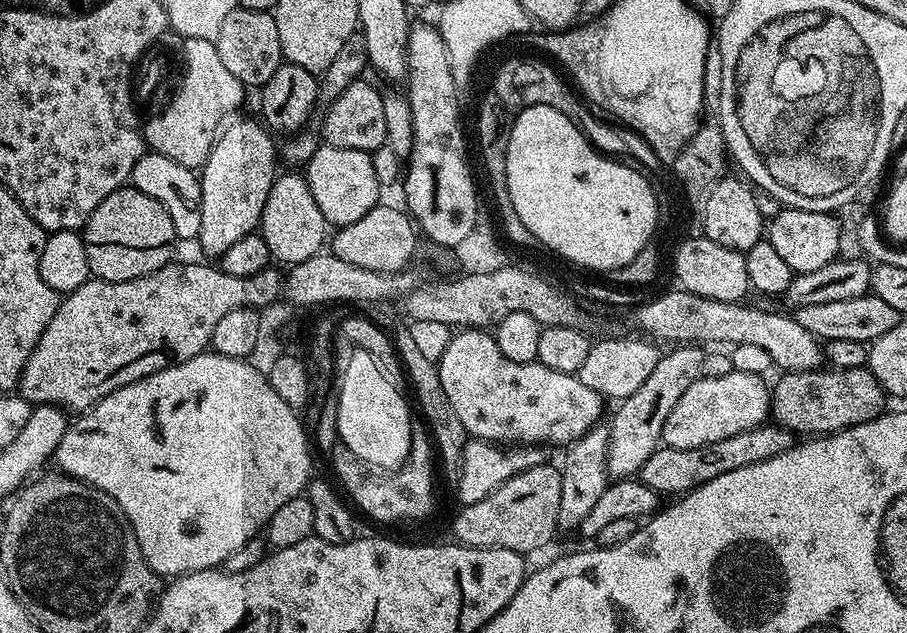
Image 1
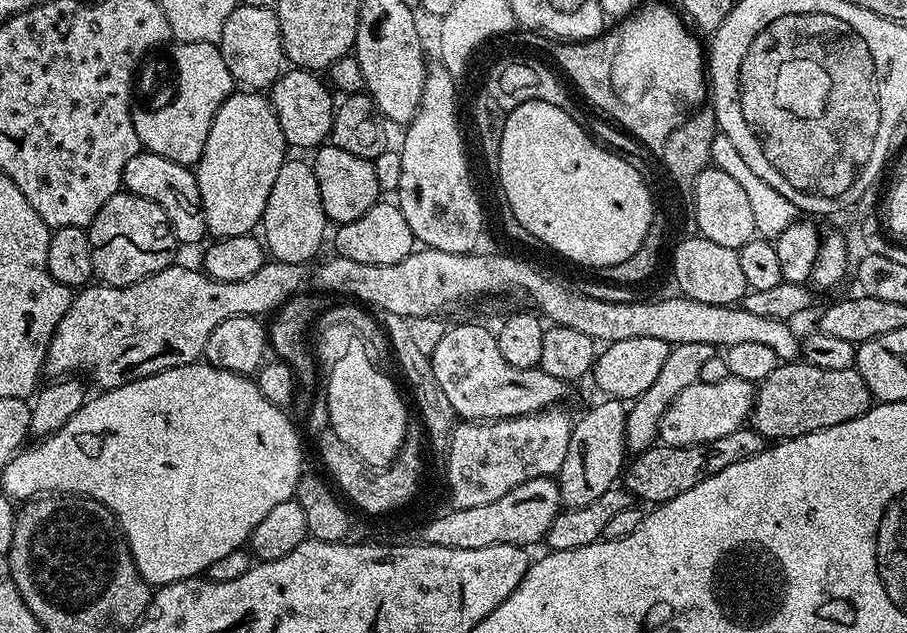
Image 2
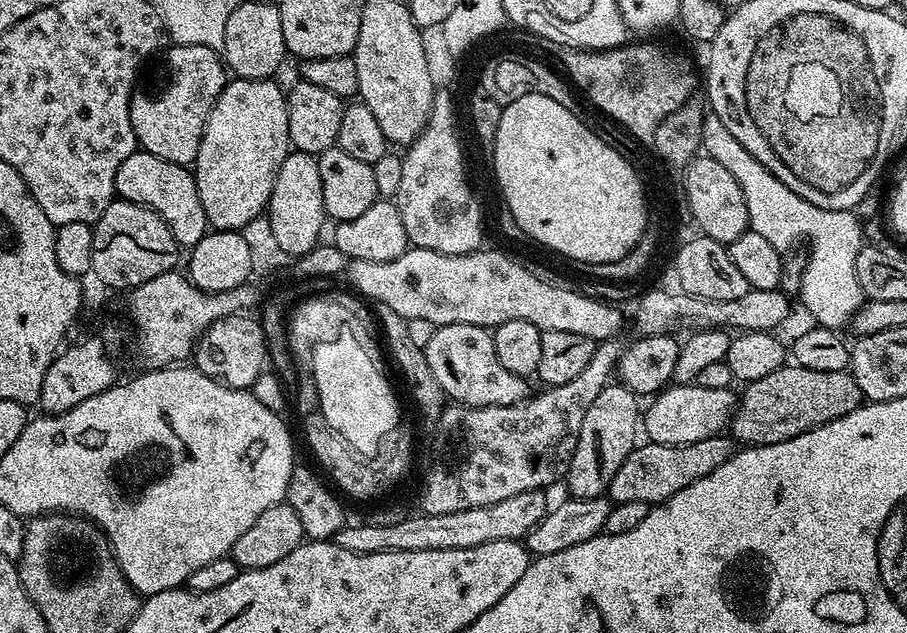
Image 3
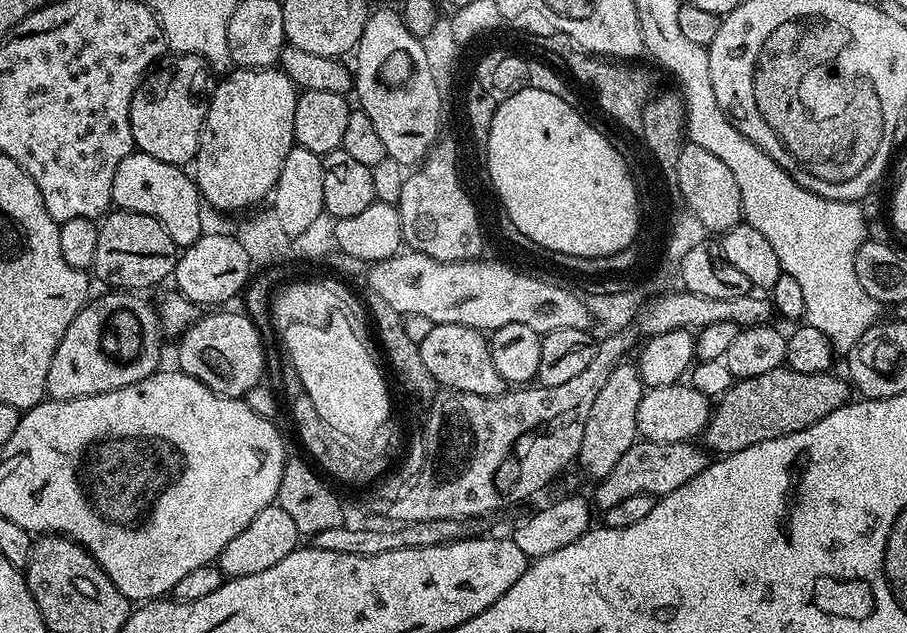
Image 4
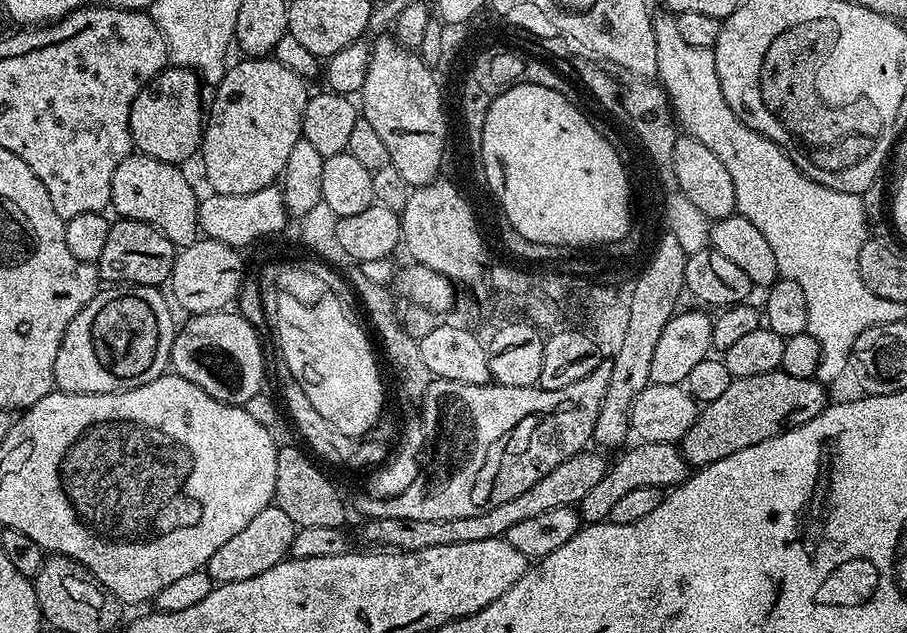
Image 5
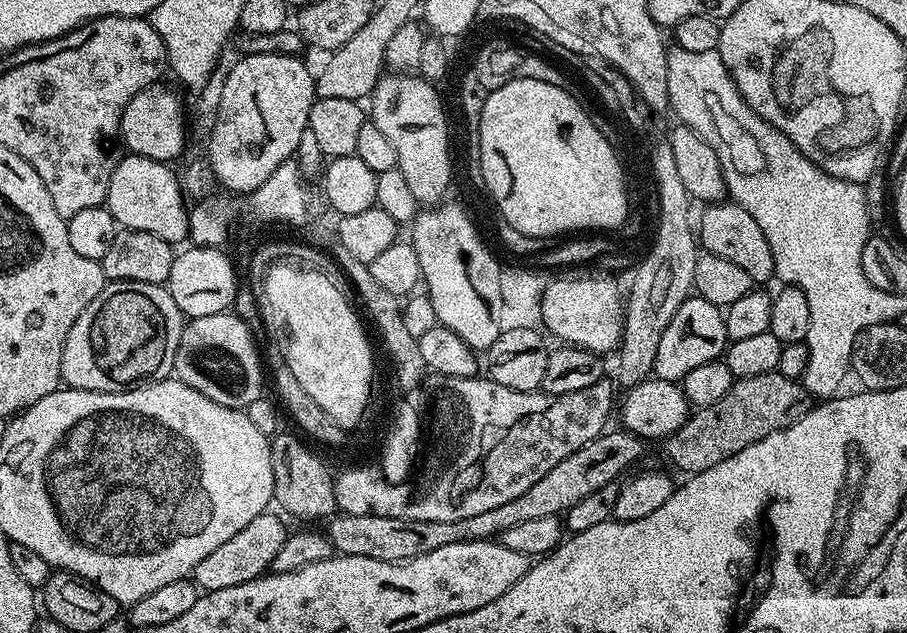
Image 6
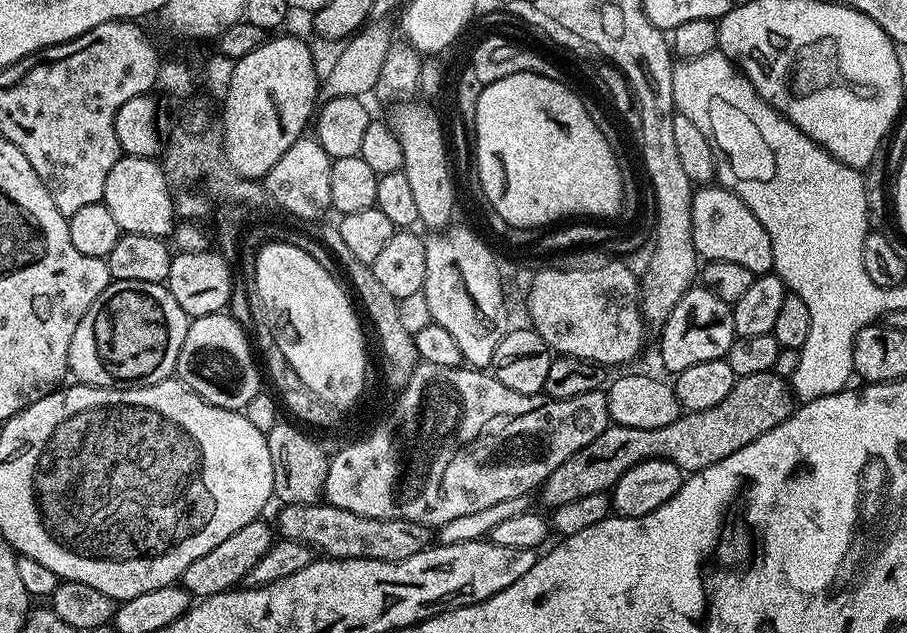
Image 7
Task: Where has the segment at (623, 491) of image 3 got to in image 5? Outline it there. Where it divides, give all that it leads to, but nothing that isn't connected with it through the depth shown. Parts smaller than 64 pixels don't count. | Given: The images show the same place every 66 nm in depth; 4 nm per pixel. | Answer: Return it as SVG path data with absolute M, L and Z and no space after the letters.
M636 442L633 448L627 448L625 447L619 453L621 456L617 460L611 461L606 475L591 490L586 490L586 494L582 494L578 511L584 524L605 523L608 520L610 510L614 510L615 504L630 490L638 490L638 486L671 490L677 484L683 484L690 475L690 465L685 462L684 456L676 444Z

